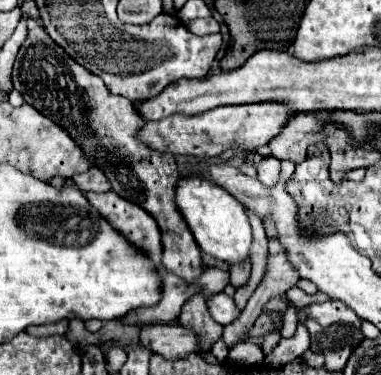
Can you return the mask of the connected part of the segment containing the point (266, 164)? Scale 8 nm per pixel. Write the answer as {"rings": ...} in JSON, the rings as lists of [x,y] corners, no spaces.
{"rings":[[[264,157],[258,165],[258,181],[264,181],[264,185],[274,185],[278,181],[280,173],[280,161],[274,157]]]}

